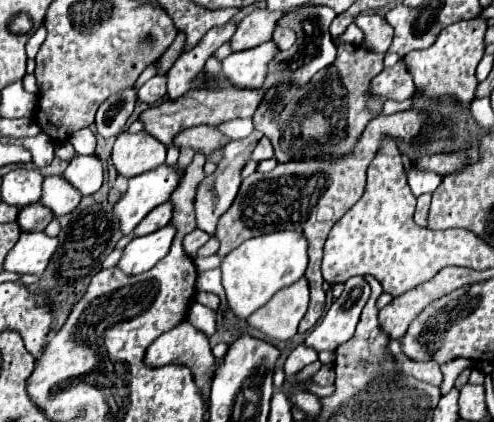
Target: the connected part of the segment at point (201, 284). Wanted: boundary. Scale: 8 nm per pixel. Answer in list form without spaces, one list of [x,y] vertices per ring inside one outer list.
[[[220,268],[199,272],[197,277],[197,291],[211,291],[217,294],[221,299],[221,312],[225,313],[226,299],[224,288],[221,283],[221,271]]]

